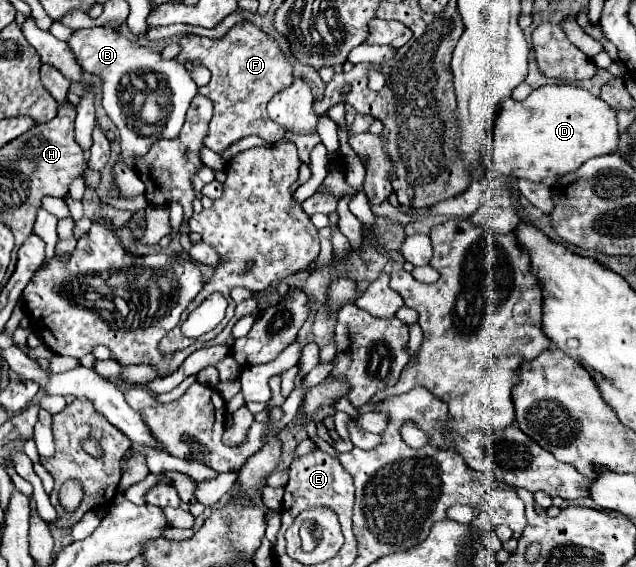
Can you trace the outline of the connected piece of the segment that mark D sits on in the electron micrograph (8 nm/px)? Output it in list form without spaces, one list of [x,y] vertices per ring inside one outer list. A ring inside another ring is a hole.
[[[552,84],[536,88],[524,102],[506,98],[494,120],[494,144],[490,170],[554,186],[554,182],[586,160],[618,150],[616,110],[572,84]]]

